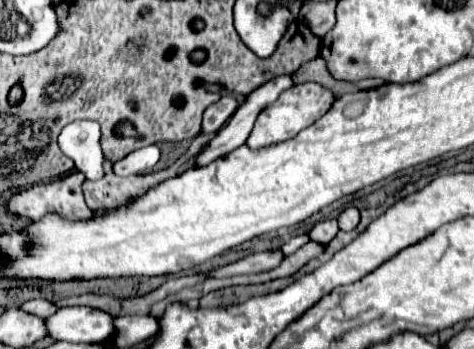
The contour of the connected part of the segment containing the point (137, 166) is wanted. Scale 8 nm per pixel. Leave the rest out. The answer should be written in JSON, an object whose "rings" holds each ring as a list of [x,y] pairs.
{"rings":[[[149,145],[149,147],[141,147],[131,151],[127,157],[123,157],[121,161],[113,163],[113,173],[115,175],[135,175],[135,173],[143,173],[149,171],[157,165],[159,161],[159,147],[157,145]]]}

